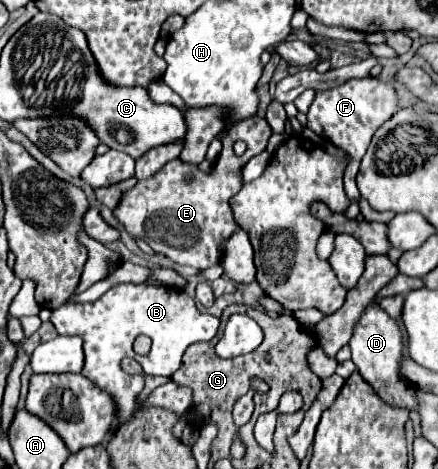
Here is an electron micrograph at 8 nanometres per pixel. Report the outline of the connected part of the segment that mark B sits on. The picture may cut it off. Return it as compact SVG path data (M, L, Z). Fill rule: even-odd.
M122 283L122 285L114 285L112 289L108 289L100 299L92 301L92 303L82 303L82 305L62 305L56 311L52 311L52 319L50 319L56 327L56 331L60 335L76 335L84 341L84 369L82 375L86 379L90 379L96 387L100 387L102 391L106 391L114 405L114 429L110 433L116 433L124 423L128 423L134 417L136 411L136 397L144 387L144 377L142 375L128 375L120 369L120 361L124 357L132 357L136 359L146 375L164 375L164 377L172 377L174 371L180 367L180 359L182 353L186 351L188 345L192 343L200 343L200 341L210 341L214 339L220 319L204 313L198 309L196 301L184 291L184 289L174 289L174 287L150 287L150 285L132 285L132 283ZM138 335L148 335L152 339L152 349L146 357L136 355L132 349L132 343Z

